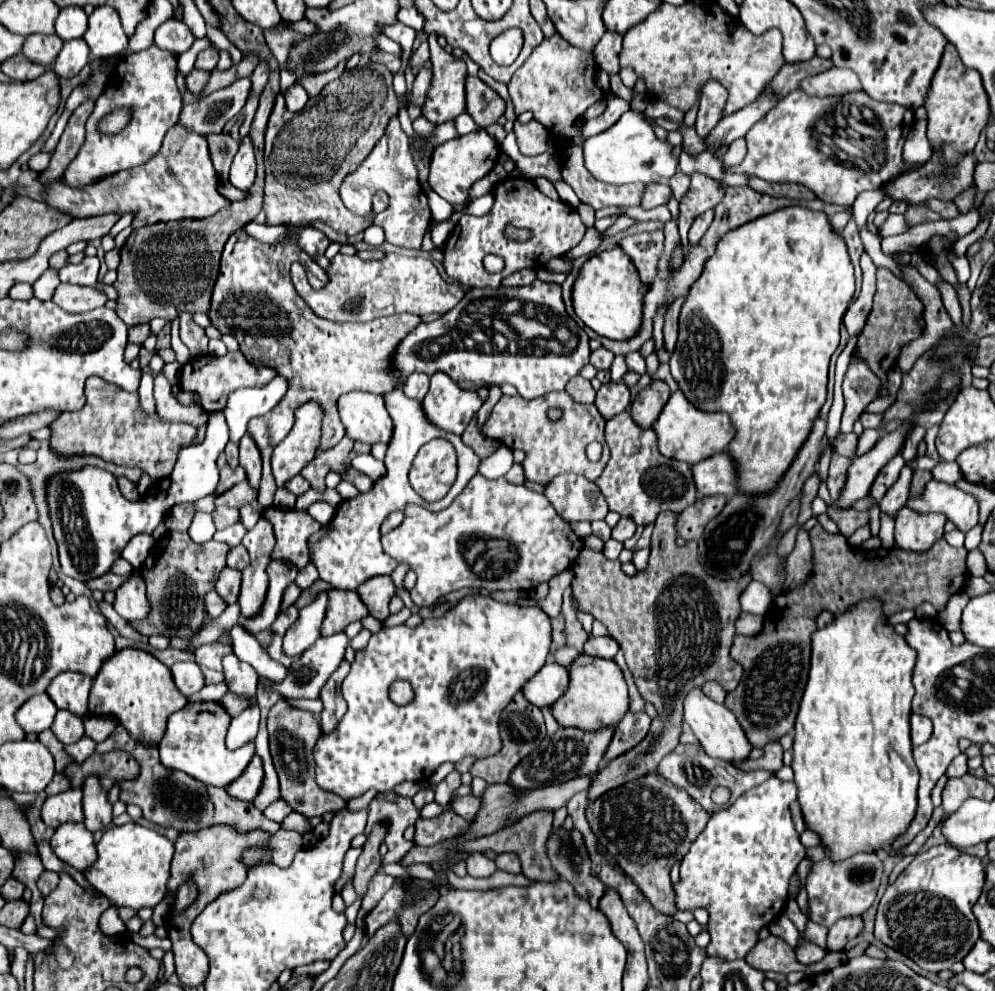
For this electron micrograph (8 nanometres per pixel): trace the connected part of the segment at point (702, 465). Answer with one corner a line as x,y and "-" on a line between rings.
711,455
691,467
699,495
735,495
737,475
729,455

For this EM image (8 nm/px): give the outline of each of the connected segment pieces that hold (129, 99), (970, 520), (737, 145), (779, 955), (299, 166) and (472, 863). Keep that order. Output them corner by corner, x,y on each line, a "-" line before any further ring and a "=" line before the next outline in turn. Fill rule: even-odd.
157,45
133,53
115,65
115,71
111,71
105,85
105,89
109,91
101,93
101,97
95,101
93,113
87,119
87,139
63,175
63,183
67,187
87,187
107,175
143,165
151,159
151,155
159,151
165,133
179,121
179,113
183,107
183,99
175,83
175,71
175,57
169,51
159,49
-
117,107
133,109
129,127
117,135
101,135
97,131
99,119
=
931,479
919,497
909,497
907,507
917,513
943,513
955,527
967,533
979,523
977,499
955,485
=
737,139
735,143
731,143
731,145
729,145
729,149
727,149
725,157
721,159
721,163
723,163
723,167
721,167
721,169
729,169
729,167
735,167
735,165
739,165
739,163
743,161
745,153
747,153
745,139
=
769,935
765,941
759,941
745,957
745,961
759,969
759,971
775,971
775,973
791,973
791,971
803,971
809,975
809,967
803,967
797,959
793,949
781,941
775,935
=
367,63
363,67
355,67
353,71
343,71
343,75
335,81
331,81
323,91
307,101
307,107
299,113
291,113
285,109
283,97
277,97
277,103
273,107
273,113
269,117
267,133
265,133
265,203
263,211
267,213
269,225
281,225
281,223
311,223
311,221
325,221
329,227
333,227
341,235
357,235
365,231
369,225
373,225
371,217
360,217
347,211
339,197
339,187
343,179
355,171
363,163
363,159
371,153
375,143
385,135
387,123
391,117
399,113
401,107
411,105
423,105
427,99
427,89
431,85
431,69
421,67
421,71
415,75
413,91
405,93
405,103
395,95
391,85
391,71
381,63
=
473,853
469,859
467,859
467,871
471,877
489,877
495,873
495,863
489,861
487,857
483,857
481,853

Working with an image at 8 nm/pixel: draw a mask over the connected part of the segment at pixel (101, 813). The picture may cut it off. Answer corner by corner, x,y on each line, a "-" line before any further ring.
89,775
83,781
83,811
85,811
83,823
93,833
107,827
113,819
107,791
101,787
101,781
97,775

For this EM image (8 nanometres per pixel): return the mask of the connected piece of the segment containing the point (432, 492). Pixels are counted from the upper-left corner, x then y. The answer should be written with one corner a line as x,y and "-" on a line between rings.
433,439
419,449
411,465
411,487
427,501
439,501
447,495
457,475
457,455
449,441

